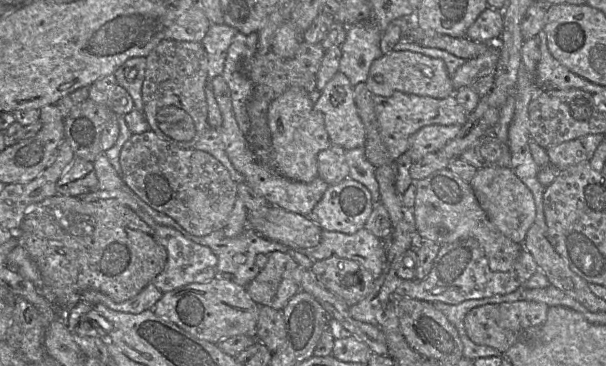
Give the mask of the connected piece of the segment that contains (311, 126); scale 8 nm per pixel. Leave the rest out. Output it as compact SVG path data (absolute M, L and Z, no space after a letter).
M300 87L289 88L271 101L267 118L276 162L275 172L293 181L311 183L318 176L318 154L331 142L324 116L315 108L309 93Z

